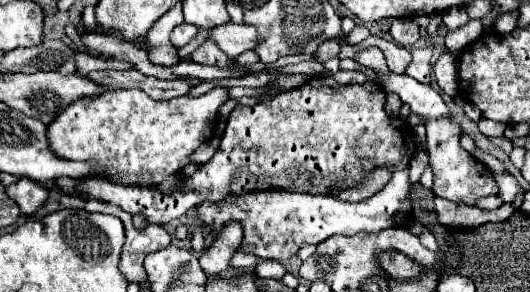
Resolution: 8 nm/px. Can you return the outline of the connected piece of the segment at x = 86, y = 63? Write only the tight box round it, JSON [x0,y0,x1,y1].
[74,50,134,74]

